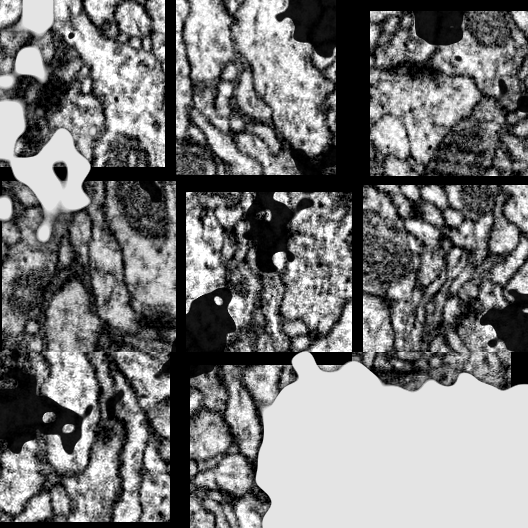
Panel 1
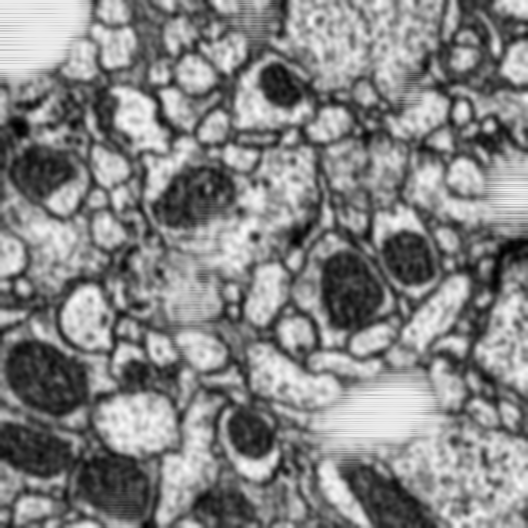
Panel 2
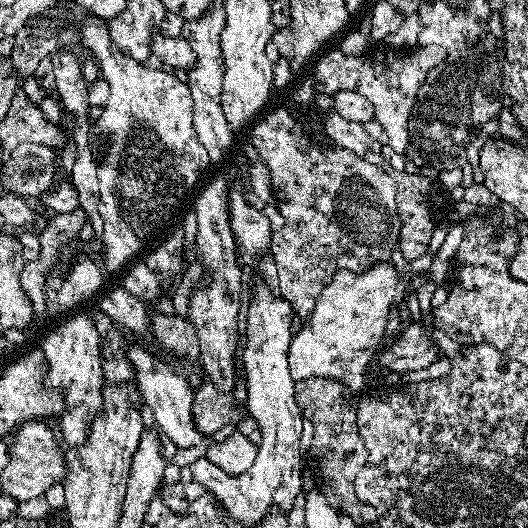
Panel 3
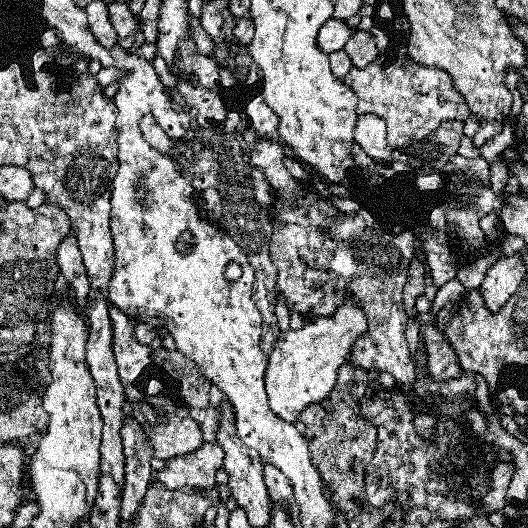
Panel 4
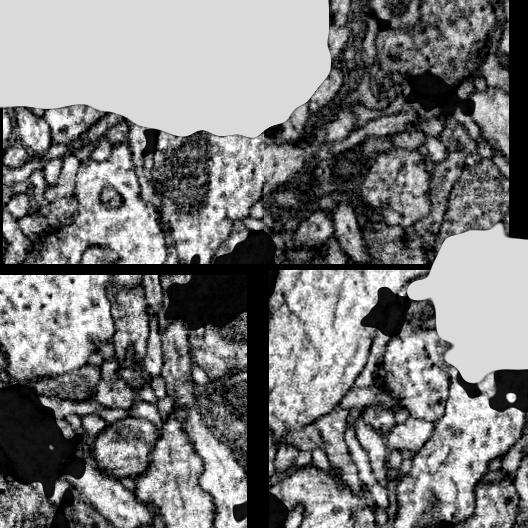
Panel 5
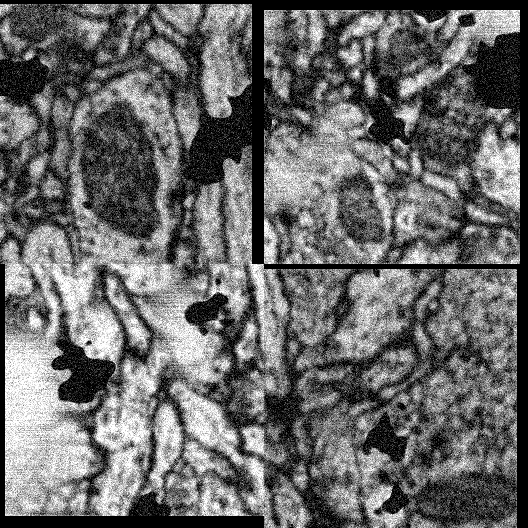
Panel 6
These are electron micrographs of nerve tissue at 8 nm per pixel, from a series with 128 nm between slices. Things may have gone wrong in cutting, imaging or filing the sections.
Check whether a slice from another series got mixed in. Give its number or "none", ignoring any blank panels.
2

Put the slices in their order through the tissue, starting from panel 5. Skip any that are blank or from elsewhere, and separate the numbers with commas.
5, 4, 1, 3, 6

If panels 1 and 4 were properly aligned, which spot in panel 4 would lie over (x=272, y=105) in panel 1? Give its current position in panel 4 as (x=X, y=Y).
(x=288, y=107)

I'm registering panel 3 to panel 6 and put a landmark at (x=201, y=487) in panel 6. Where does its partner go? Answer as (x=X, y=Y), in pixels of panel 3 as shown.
(x=192, y=495)

